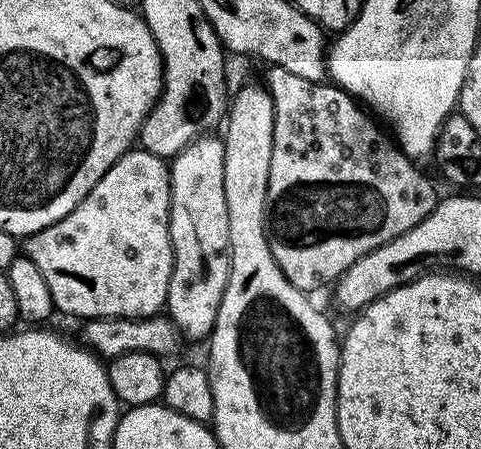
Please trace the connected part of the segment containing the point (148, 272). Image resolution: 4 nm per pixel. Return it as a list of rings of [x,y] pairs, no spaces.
[[[140,148],[126,150],[107,172],[93,185],[91,192],[63,220],[43,228],[39,232],[28,235],[23,242],[24,257],[35,260],[43,280],[47,280],[47,289],[51,292],[54,311],[70,314],[73,318],[88,320],[91,318],[155,318],[166,309],[167,292],[171,288],[171,272],[173,271],[173,249],[171,248],[171,180],[169,179],[170,163],[166,159],[155,156]]]

